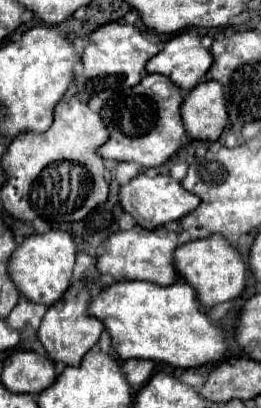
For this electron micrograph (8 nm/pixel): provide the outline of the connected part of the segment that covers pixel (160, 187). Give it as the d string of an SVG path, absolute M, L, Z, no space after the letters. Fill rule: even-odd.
M139 174L129 184L121 186L119 198L121 198L123 210L127 214L131 214L137 220L137 224L147 228L147 230L155 230L155 228L159 228L167 222L181 220L183 216L193 212L199 206L199 200L201 200L197 194L191 194L191 192L183 190L181 182L177 182L169 174L157 174L157 176Z

